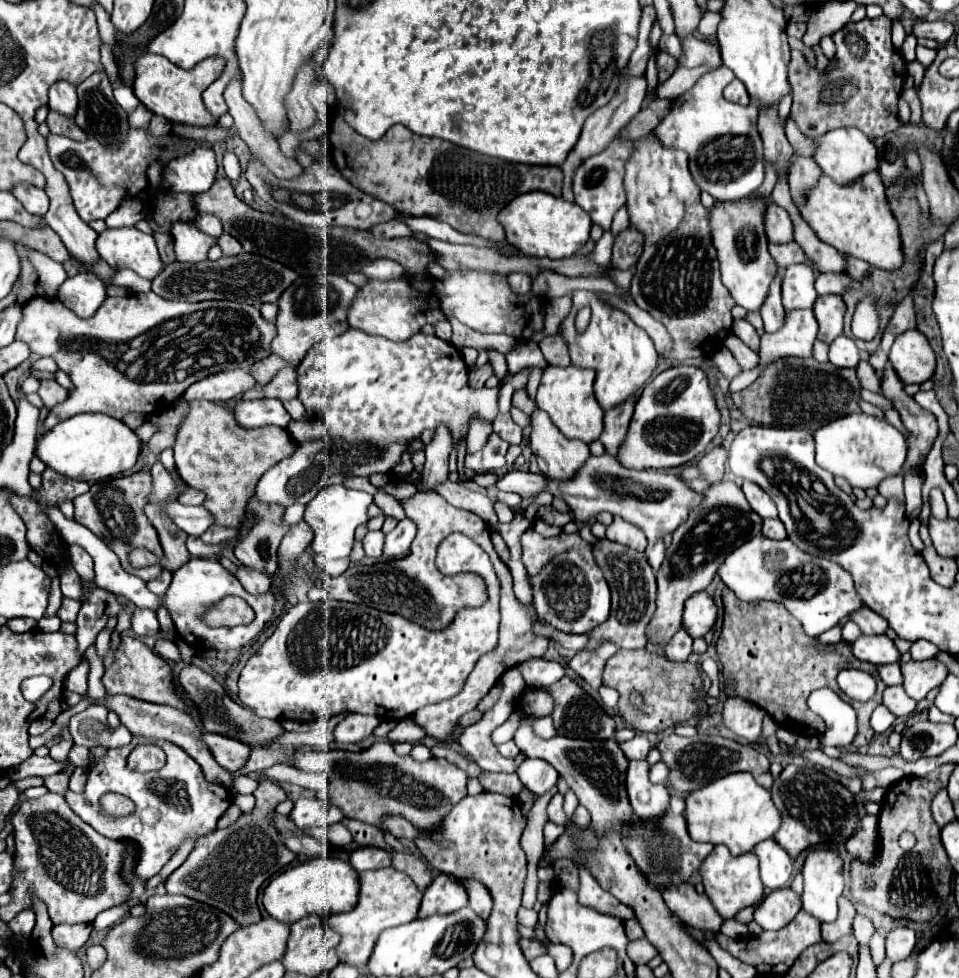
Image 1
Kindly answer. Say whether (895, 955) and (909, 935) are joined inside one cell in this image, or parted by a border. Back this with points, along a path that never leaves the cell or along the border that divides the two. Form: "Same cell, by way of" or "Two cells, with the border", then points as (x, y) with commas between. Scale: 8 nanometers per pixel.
Same cell, by way of (906, 945)

